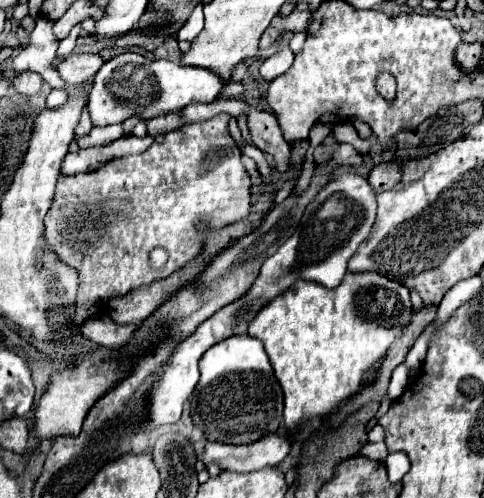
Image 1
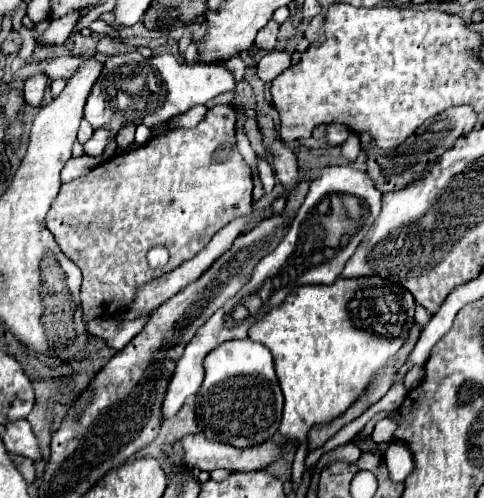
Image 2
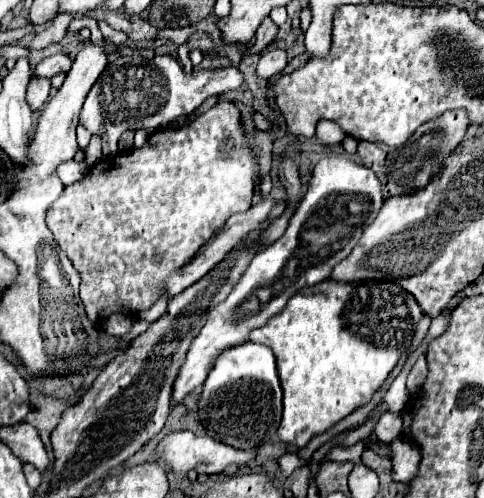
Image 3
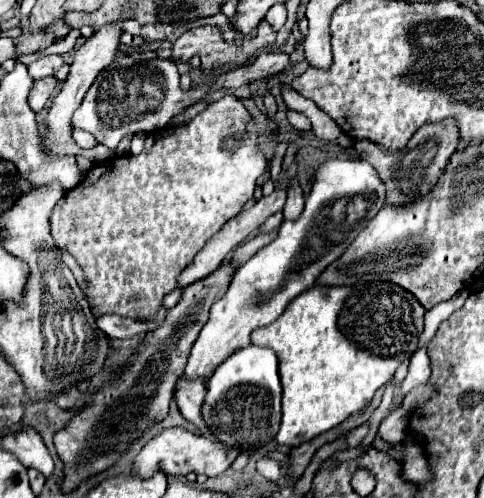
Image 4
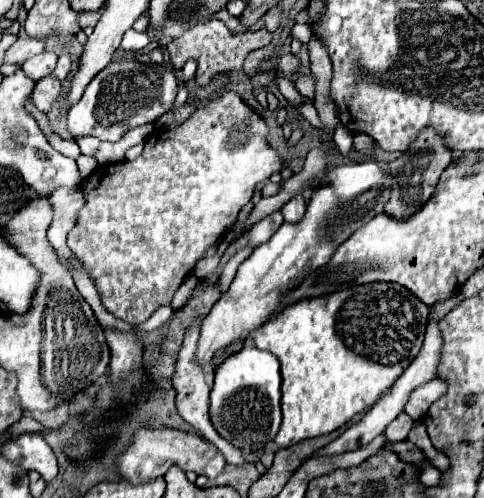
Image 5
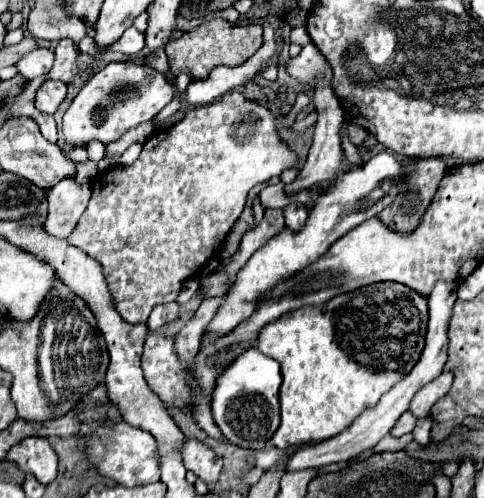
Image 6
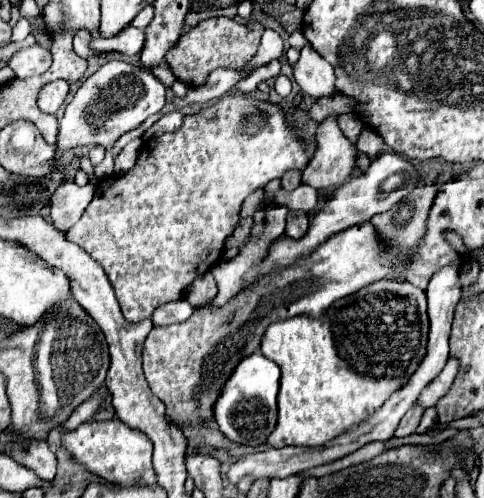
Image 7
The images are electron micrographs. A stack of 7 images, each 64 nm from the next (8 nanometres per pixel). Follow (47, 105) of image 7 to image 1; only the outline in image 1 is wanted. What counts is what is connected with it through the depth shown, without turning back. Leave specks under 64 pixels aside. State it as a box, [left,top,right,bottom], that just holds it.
[12,72,42,96]

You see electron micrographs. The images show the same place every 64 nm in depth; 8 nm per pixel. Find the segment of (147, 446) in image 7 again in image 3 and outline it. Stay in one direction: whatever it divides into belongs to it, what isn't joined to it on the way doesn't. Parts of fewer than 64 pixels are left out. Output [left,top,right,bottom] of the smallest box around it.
[158,430,256,476]

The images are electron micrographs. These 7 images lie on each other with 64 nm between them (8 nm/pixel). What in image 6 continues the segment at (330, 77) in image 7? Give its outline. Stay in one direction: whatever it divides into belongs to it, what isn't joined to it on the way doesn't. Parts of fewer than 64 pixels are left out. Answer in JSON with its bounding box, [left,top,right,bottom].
[286,44,328,86]

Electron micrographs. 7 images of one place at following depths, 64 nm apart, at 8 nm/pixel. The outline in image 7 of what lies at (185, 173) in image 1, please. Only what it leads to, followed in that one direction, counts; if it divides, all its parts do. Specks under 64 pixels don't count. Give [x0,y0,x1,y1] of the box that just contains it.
[66,92,308,322]

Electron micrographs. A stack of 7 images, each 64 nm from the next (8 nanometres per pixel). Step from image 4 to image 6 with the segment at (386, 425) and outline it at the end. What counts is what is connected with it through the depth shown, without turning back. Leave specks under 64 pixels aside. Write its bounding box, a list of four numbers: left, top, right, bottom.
[390,412,416,438]

